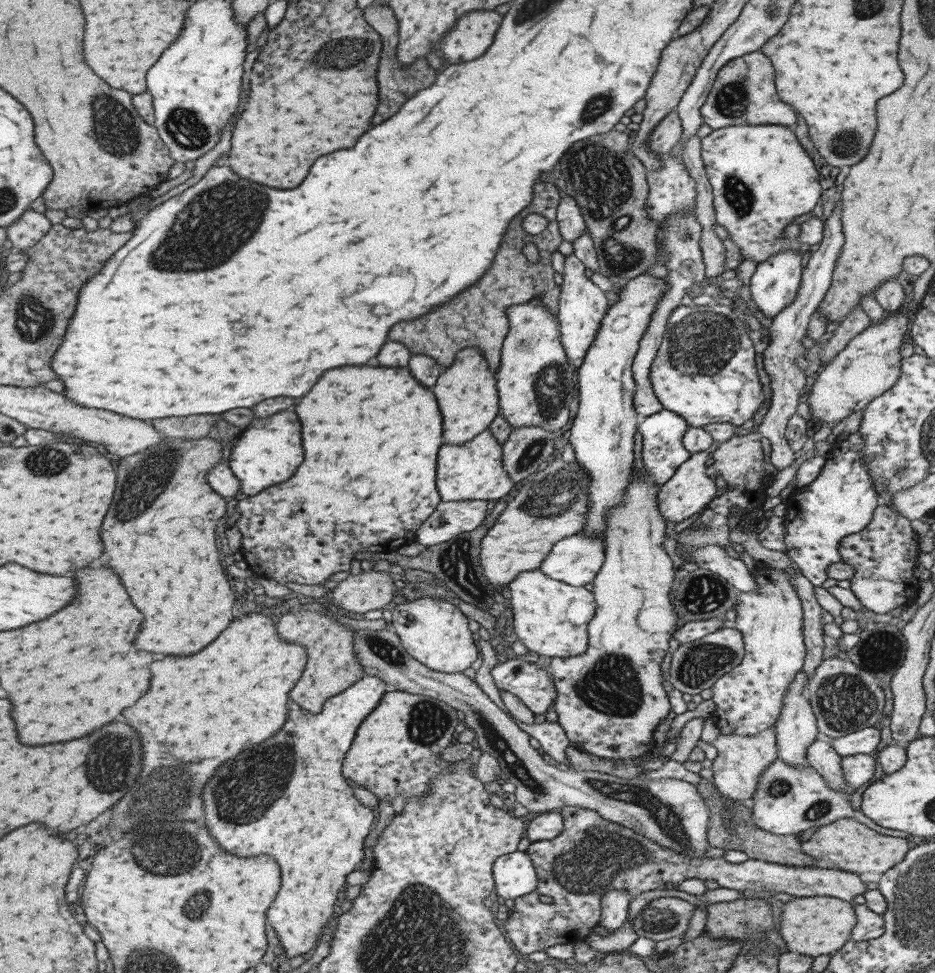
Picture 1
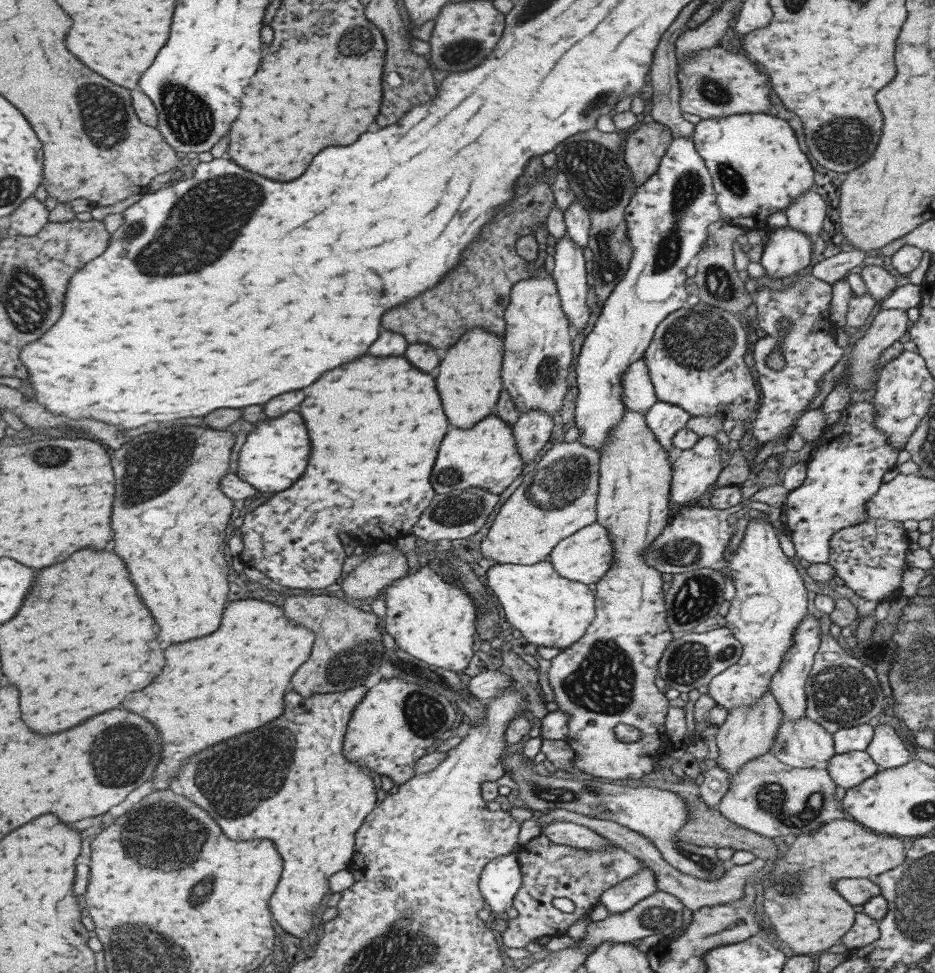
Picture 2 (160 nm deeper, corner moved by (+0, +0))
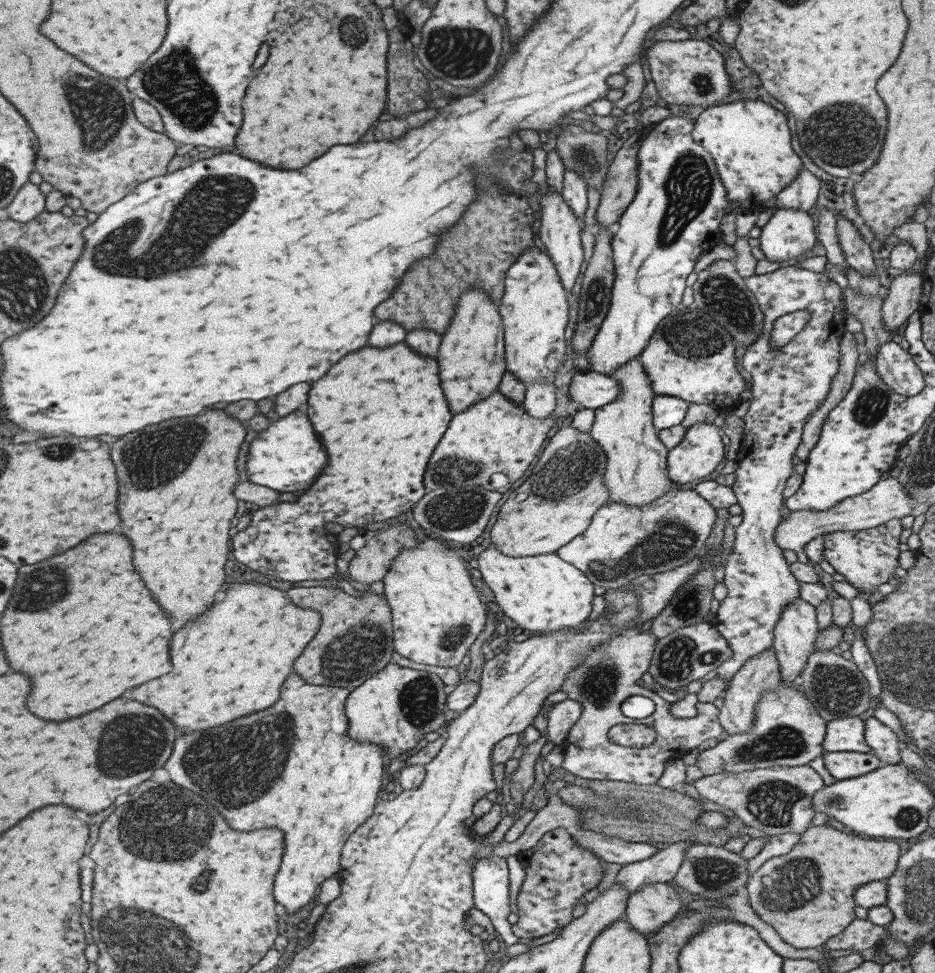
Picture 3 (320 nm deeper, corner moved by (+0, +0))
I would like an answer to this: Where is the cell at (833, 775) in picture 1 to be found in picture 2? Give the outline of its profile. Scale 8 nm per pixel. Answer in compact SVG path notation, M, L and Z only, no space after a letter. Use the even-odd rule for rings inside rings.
M805 715L794 721L782 718L768 753L793 768L824 767L827 760L834 755L832 734Z

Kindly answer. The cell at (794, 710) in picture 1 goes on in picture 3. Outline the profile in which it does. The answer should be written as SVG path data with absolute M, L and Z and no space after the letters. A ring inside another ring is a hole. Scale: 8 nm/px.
M797 597L781 609L778 621L775 621L772 647L778 658L781 682L788 687L799 685L799 674L804 669L807 657L813 652L812 642L818 630L815 615L814 606Z

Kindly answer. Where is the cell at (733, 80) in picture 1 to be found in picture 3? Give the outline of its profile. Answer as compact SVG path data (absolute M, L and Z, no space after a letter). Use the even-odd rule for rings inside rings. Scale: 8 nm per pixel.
M689 38L680 41L655 41L643 50L652 82L659 98L666 103L706 108L725 102L732 93L733 83L723 68L719 52L705 41Z

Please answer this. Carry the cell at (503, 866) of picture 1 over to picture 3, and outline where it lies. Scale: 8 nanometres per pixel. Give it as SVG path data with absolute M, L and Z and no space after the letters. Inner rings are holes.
M489 856L475 861L470 875L473 907L491 921L506 945L515 944L517 937L506 920L510 910L505 858Z

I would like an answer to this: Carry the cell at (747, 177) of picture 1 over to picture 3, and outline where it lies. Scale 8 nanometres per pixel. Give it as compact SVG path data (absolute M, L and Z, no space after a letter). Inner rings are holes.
M740 99L706 108L694 120L690 135L711 155L725 187L729 209L735 212L761 212L762 202L776 196L802 167L791 149L791 134L783 114L759 99Z

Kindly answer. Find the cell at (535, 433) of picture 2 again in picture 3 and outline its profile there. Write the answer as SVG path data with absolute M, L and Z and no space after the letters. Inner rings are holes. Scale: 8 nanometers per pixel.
M533 381L526 385L522 407L528 415L543 418L551 415L555 408L554 385L543 381Z

